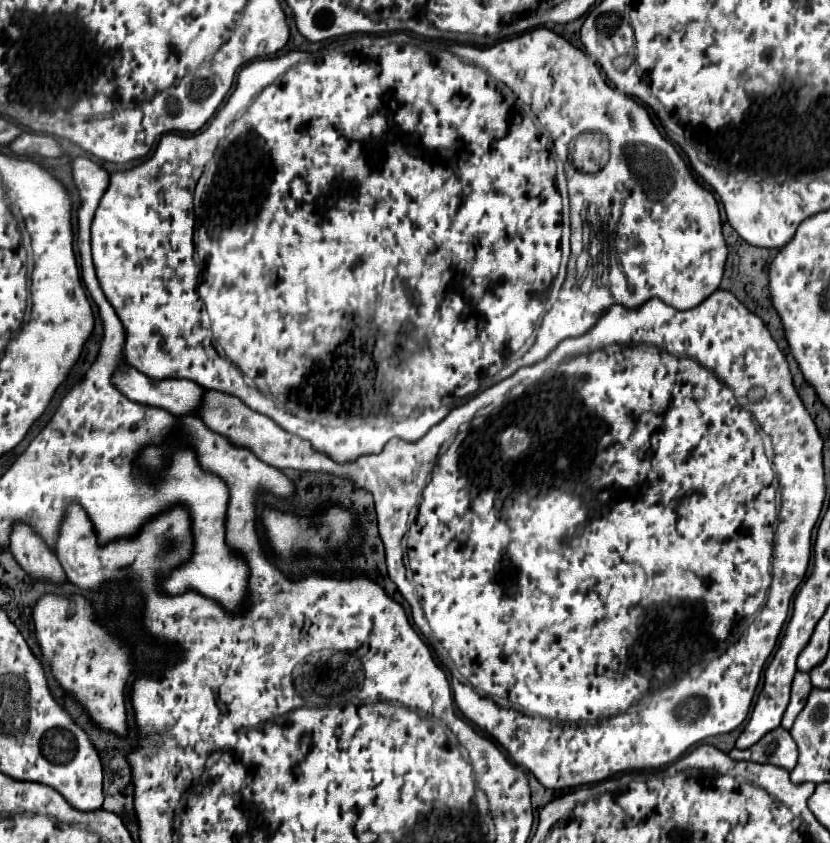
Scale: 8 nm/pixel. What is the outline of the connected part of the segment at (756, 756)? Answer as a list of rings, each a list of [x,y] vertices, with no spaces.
[[[777,728],[777,730],[771,730],[767,736],[763,736],[759,744],[753,744],[747,750],[733,748],[729,756],[735,760],[773,764],[791,772],[797,764],[797,744],[793,742],[791,734],[785,728]]]

